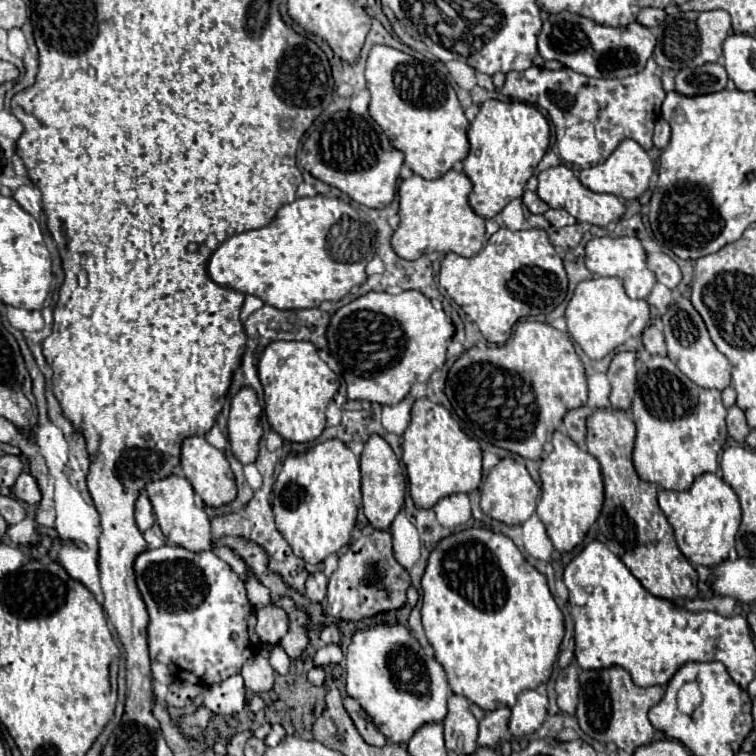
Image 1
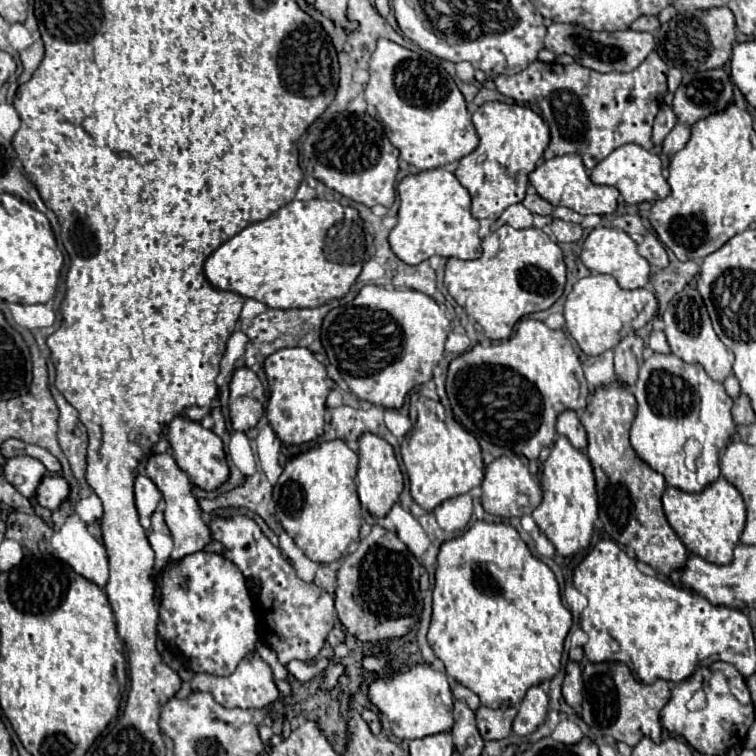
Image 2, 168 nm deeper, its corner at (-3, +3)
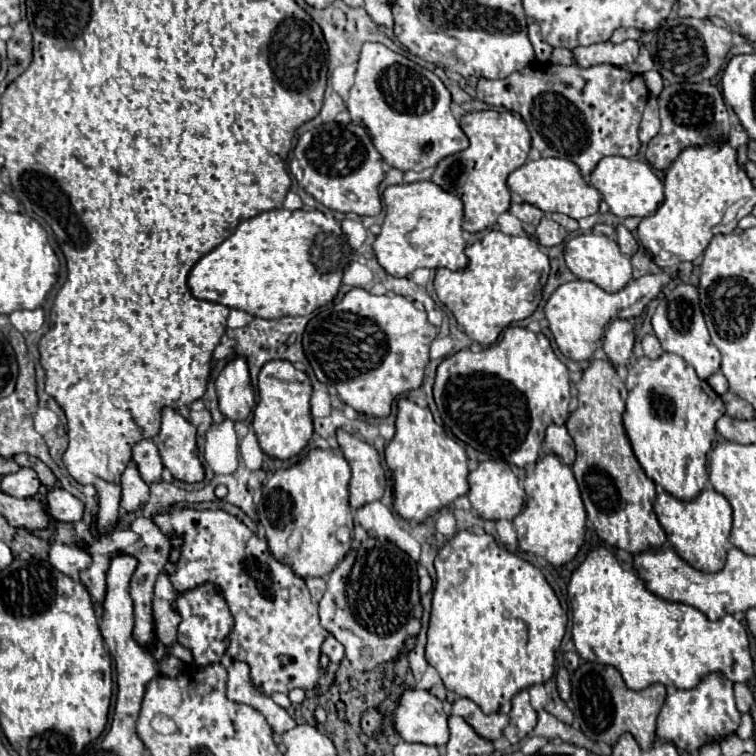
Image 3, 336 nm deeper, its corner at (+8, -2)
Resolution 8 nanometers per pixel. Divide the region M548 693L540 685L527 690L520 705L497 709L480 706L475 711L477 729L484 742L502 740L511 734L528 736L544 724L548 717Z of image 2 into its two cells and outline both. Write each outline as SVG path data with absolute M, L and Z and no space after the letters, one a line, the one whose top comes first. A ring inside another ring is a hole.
M540 685L527 690L512 724L512 733L517 736L528 736L544 724L548 717L548 693Z
M481 705L475 714L477 729L483 741L502 740L513 734L512 724L517 712L516 707L492 709Z

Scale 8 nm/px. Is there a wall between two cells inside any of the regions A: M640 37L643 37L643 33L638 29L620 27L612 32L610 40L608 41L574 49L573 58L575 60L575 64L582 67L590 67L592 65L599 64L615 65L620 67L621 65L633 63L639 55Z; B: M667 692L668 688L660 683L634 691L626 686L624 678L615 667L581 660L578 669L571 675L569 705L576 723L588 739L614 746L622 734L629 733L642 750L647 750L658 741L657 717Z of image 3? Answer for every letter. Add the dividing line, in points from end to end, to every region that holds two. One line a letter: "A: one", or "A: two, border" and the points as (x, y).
A: two, border (639, 41), (628, 38), (618, 43), (609, 42)
B: one

